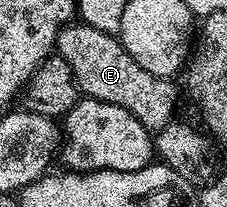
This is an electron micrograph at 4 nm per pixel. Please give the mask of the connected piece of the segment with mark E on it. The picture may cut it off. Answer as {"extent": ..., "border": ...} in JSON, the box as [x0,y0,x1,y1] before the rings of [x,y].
{"extent":[55,23,176,131],"border":[[[69,23],[56,36],[55,52],[70,67],[77,90],[84,97],[128,109],[149,131],[157,131],[174,121],[176,89],[166,77],[155,77],[142,71],[132,56],[124,50],[119,36],[103,33],[93,25]]]}

